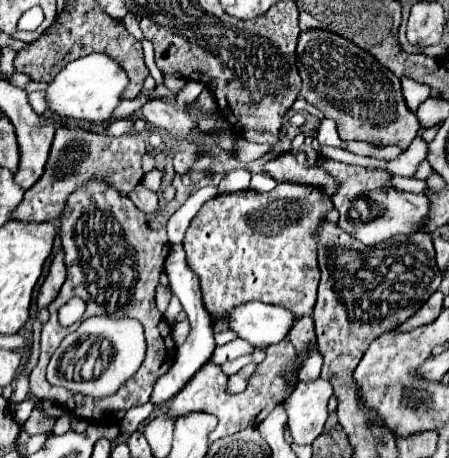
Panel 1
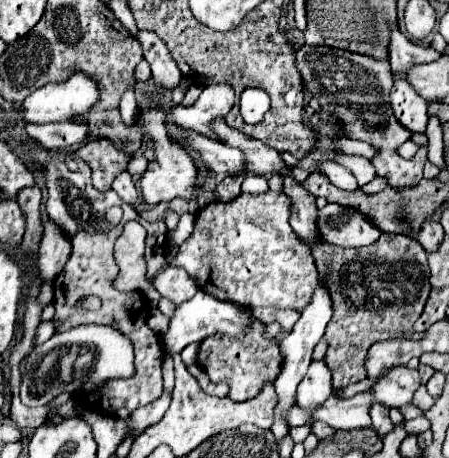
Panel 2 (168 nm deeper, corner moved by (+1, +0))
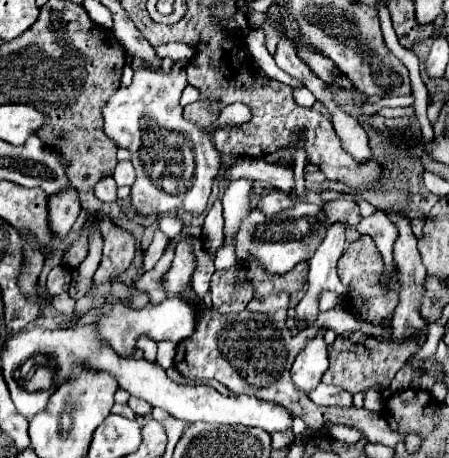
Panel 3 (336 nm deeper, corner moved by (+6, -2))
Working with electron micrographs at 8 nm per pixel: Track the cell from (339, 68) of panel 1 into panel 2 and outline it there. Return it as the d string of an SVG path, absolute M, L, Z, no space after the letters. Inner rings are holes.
M303 46L297 50L297 68L307 90L319 100L323 110L335 114L343 122L343 130L349 138L363 140L379 148L379 154L373 158L373 166L377 168L377 176L387 180L389 188L411 188L421 182L427 156L403 160L397 154L397 148L409 140L411 134L395 120L389 106L393 74L387 60L375 60L371 56L325 46Z

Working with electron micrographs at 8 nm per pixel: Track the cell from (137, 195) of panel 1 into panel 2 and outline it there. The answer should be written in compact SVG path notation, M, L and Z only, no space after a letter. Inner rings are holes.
M121 172L121 174L113 180L113 186L111 186L111 188L113 188L113 190L119 194L119 198L121 198L123 202L127 202L127 204L137 204L137 202L141 202L139 192L137 192L137 188L135 188L133 178L131 178L129 172Z

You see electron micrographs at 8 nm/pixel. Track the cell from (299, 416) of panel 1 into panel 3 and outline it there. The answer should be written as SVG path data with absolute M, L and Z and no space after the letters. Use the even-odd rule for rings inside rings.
M318 334L298 356L292 366L292 380L294 384L308 394L320 384L322 374L328 368L328 354L324 334Z

